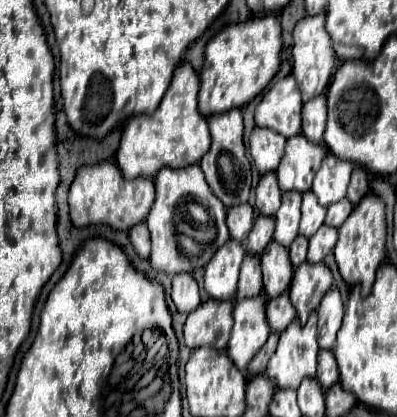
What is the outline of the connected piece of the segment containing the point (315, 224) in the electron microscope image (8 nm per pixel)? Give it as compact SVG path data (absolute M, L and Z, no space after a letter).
M305 192L303 194L303 204L301 204L301 228L299 234L303 234L305 238L311 238L325 220L325 208L317 202L313 192Z

